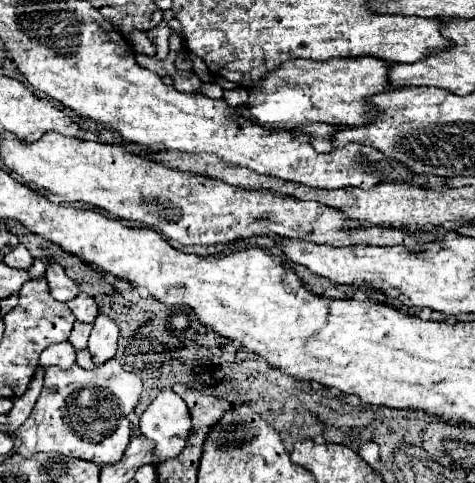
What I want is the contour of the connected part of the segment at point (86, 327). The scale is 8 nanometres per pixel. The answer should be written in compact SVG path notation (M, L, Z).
M76 322L76 324L74 324L72 334L70 334L70 338L68 338L68 342L74 346L74 350L84 350L84 348L86 348L90 330L92 330L92 324L84 324L84 322Z

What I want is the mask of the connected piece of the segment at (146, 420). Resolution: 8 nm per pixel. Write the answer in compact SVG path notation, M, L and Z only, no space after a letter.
M162 390L142 414L140 430L156 442L156 462L176 458L192 432L190 410L174 390Z

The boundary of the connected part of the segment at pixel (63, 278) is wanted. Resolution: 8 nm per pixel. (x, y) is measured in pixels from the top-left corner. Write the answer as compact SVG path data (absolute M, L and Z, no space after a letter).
M50 264L46 268L46 280L48 280L48 286L50 286L50 294L58 302L68 302L68 300L76 298L76 294L80 292L78 286L66 276L66 272L60 264Z

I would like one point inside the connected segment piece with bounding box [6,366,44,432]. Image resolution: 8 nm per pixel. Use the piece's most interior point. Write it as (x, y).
(23, 406)

